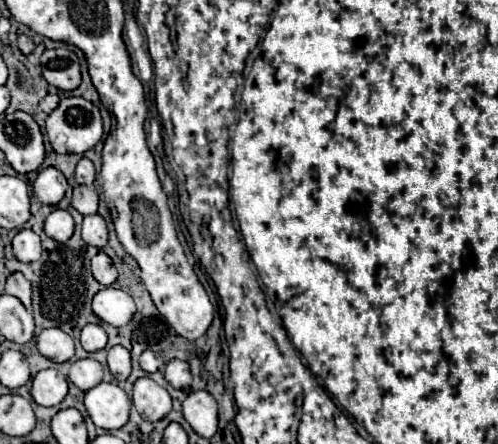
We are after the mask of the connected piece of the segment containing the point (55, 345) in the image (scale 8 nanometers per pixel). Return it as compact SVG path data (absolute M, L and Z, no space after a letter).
M43 329L37 337L37 349L43 357L55 363L69 361L75 355L73 339L67 337L67 333L63 333L61 329Z

